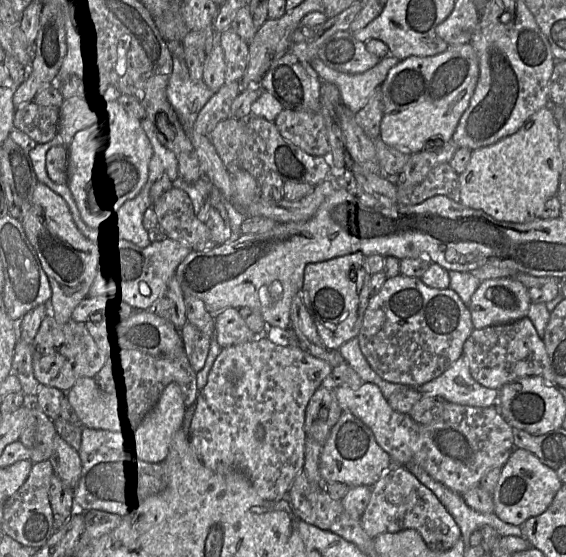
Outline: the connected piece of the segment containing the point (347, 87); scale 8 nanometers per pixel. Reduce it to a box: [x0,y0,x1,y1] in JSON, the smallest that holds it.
[309,56,401,114]

